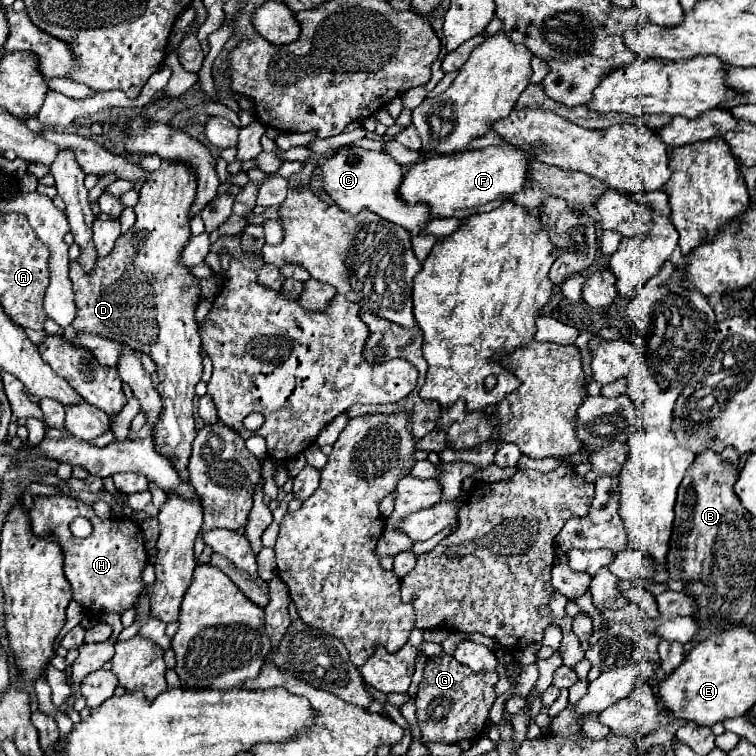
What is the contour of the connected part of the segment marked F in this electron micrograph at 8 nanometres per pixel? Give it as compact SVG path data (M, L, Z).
M508 144L488 146L482 150L454 152L446 156L432 156L420 160L406 170L400 188L396 188L398 198L406 204L426 204L430 208L430 218L466 218L480 212L490 212L498 208L504 198L510 198L526 182L528 162L534 160L532 154L510 148Z

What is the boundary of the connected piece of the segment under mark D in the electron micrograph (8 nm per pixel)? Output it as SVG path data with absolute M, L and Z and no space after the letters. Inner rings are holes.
M174 160L162 168L158 168L142 186L140 200L134 208L136 212L136 224L130 232L122 234L116 240L116 248L112 254L98 258L96 272L92 276L84 276L80 272L80 264L70 262L70 280L74 284L76 294L76 308L78 316L72 324L72 328L96 332L100 336L106 336L110 340L116 340L140 354L148 354L156 364L156 374L160 378L158 394L162 398L162 410L158 416L158 422L154 426L154 450L162 456L168 456L168 460L176 460L174 470L178 472L182 482L188 482L188 458L192 450L192 442L196 438L196 422L194 422L194 386L200 382L202 376L202 350L200 350L200 334L198 324L194 318L196 312L196 300L200 298L200 286L196 284L198 278L194 278L188 268L178 264L178 256L186 242L190 240L190 218L188 208L192 206L192 200L196 196L196 174L188 164L182 160Z

